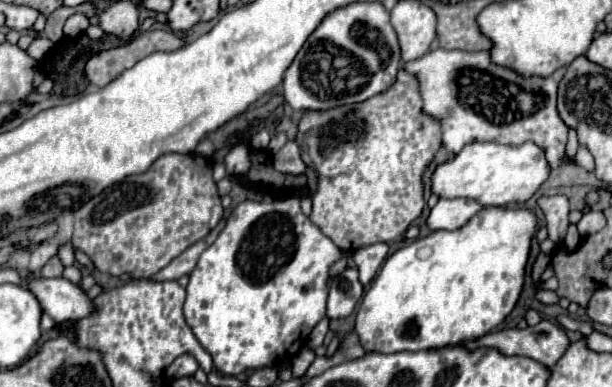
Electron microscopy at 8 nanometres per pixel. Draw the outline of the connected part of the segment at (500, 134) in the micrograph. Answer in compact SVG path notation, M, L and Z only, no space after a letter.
M436 49L420 59L404 63L402 69L418 79L424 101L422 113L440 121L442 145L452 155L474 141L496 141L506 145L534 141L546 151L552 169L562 163L568 127L558 115L556 97L566 67L556 69L550 77L522 77L514 69L492 63L490 51Z

